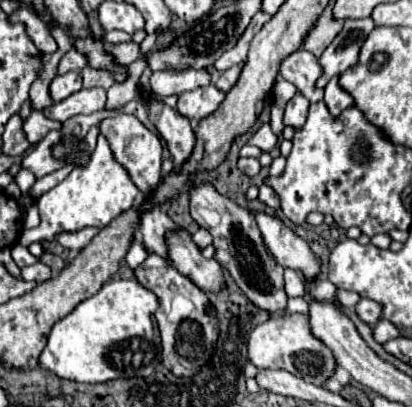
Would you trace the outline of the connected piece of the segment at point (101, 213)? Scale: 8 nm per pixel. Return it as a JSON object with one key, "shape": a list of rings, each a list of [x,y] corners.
{"shape":[[[100,134],[98,146],[92,152],[88,164],[76,166],[60,184],[56,184],[38,200],[36,206],[40,210],[40,226],[34,230],[22,230],[18,244],[28,246],[32,242],[54,240],[58,232],[74,232],[86,226],[104,228],[118,214],[132,208],[138,192],[138,186],[134,186],[130,174],[126,174],[126,168],[114,158],[110,144]]]}

